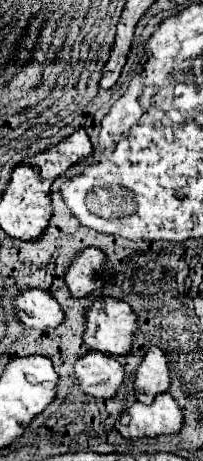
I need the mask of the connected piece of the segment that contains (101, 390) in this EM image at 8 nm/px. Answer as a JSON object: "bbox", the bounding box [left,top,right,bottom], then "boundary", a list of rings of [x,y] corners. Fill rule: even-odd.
{"bbox":[76,352,126,398],"boundary":[[[88,352],[82,356],[76,366],[78,386],[96,398],[114,398],[118,388],[124,384],[126,372],[114,356],[106,356],[100,352]]]}

